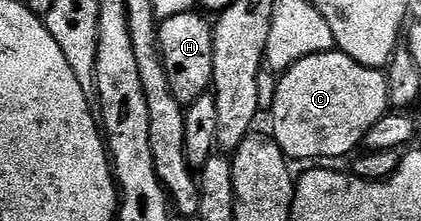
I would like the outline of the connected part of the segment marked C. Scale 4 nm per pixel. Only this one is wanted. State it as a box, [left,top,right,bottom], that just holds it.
[269,49,389,160]

